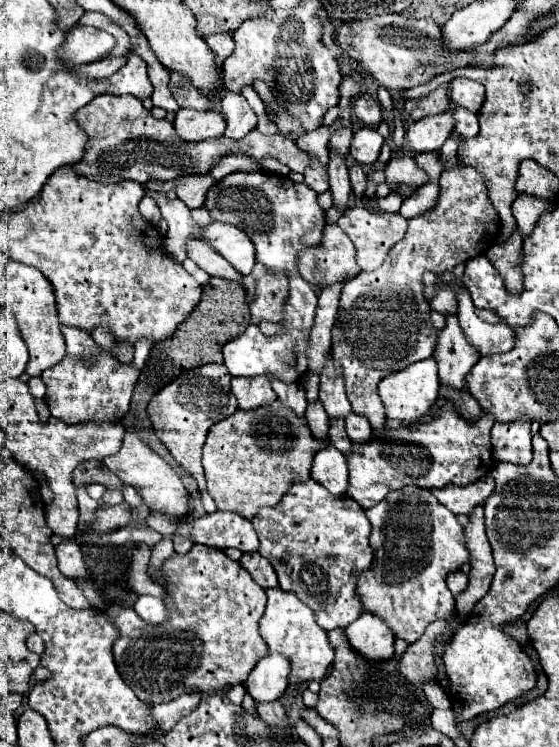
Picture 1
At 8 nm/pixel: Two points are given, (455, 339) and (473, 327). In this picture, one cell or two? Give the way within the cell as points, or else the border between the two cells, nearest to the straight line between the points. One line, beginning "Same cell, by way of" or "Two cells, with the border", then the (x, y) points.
Two cells, with the border (457, 314), (459, 324), (462, 326), (467, 340), (473, 345), (475, 350), (480, 352), (481, 356)

